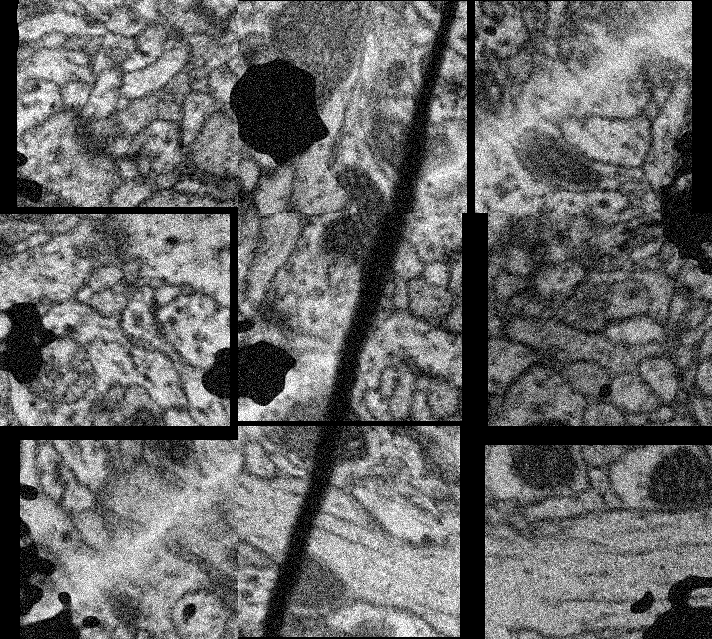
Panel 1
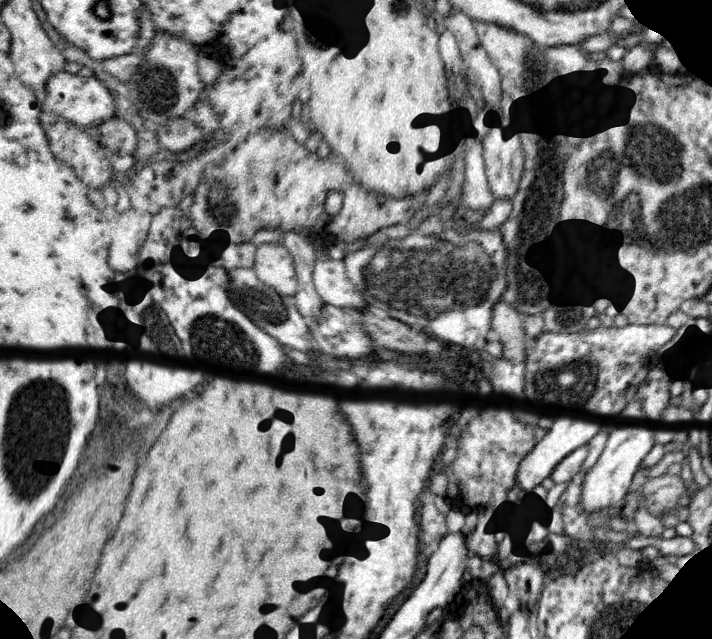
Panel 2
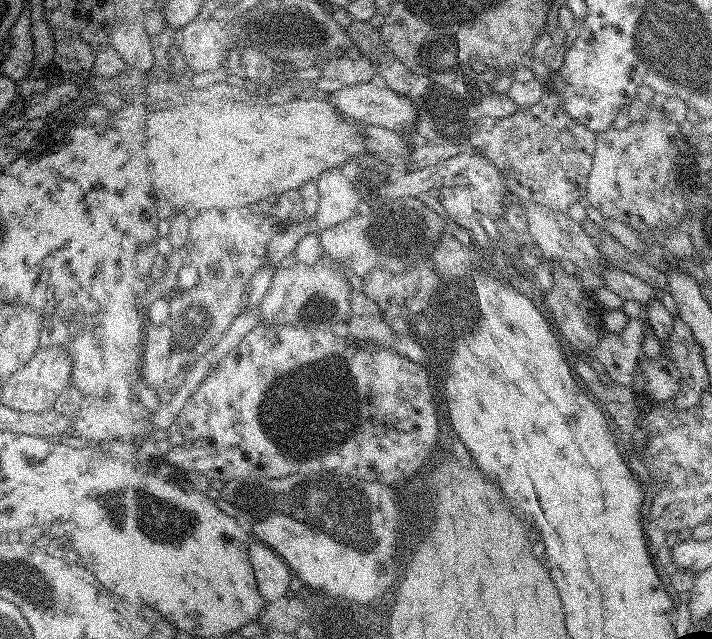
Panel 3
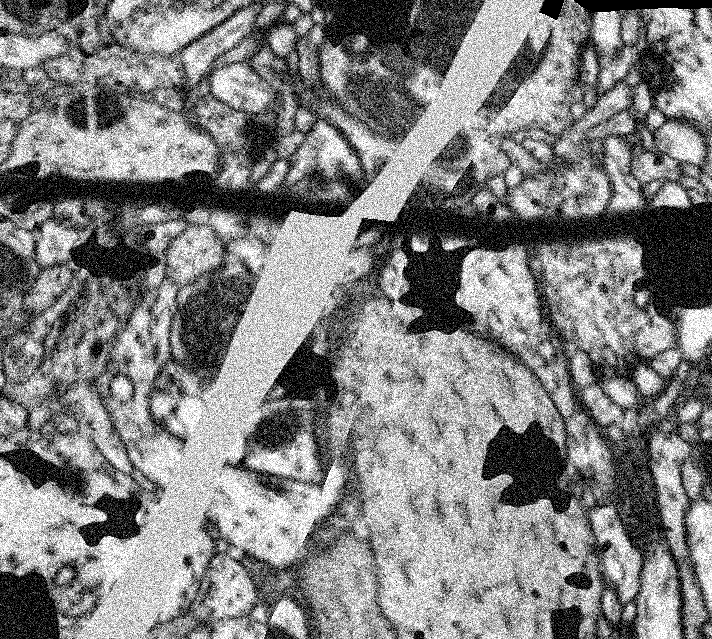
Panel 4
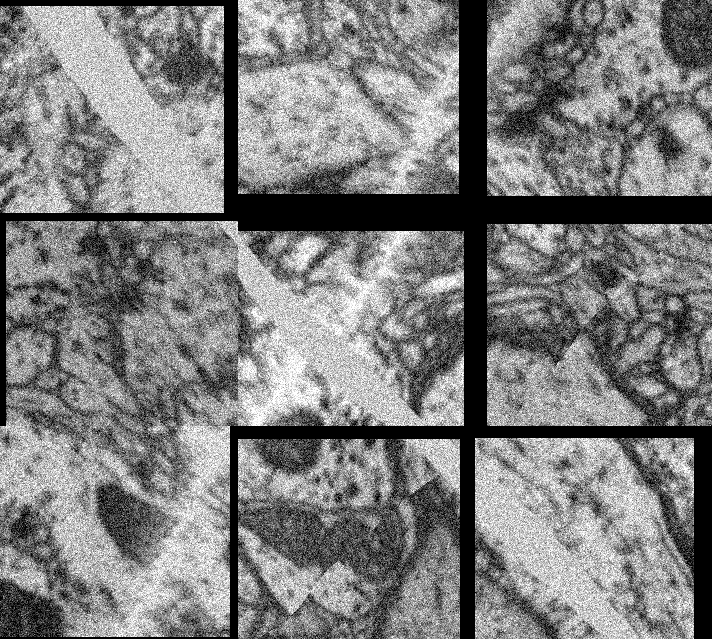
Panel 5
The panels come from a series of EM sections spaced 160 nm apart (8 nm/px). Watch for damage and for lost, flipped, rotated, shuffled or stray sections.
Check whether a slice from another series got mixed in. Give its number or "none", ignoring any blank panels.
1

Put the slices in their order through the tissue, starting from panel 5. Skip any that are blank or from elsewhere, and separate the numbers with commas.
5, 3, 2, 4

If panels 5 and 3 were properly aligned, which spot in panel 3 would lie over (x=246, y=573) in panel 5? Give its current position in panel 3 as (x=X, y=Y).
(x=287, y=563)

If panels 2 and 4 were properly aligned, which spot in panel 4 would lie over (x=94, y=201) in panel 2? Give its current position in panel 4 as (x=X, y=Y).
(x=52, y=424)

